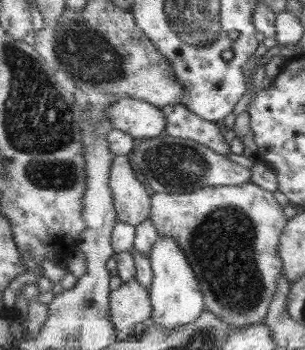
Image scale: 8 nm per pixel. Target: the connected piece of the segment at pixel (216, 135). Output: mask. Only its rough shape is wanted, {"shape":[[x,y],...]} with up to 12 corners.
{"shape":[[181,104],[160,109],[163,133],[230,153],[215,122]]}

